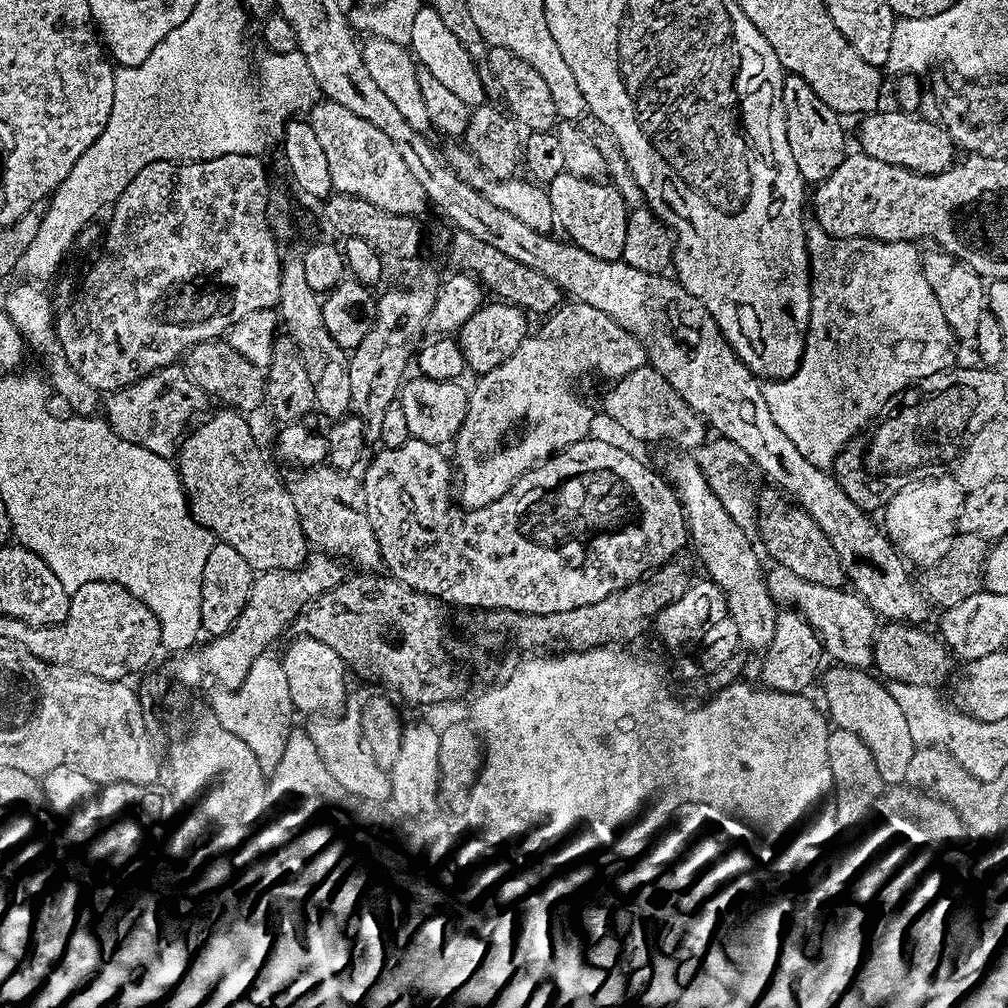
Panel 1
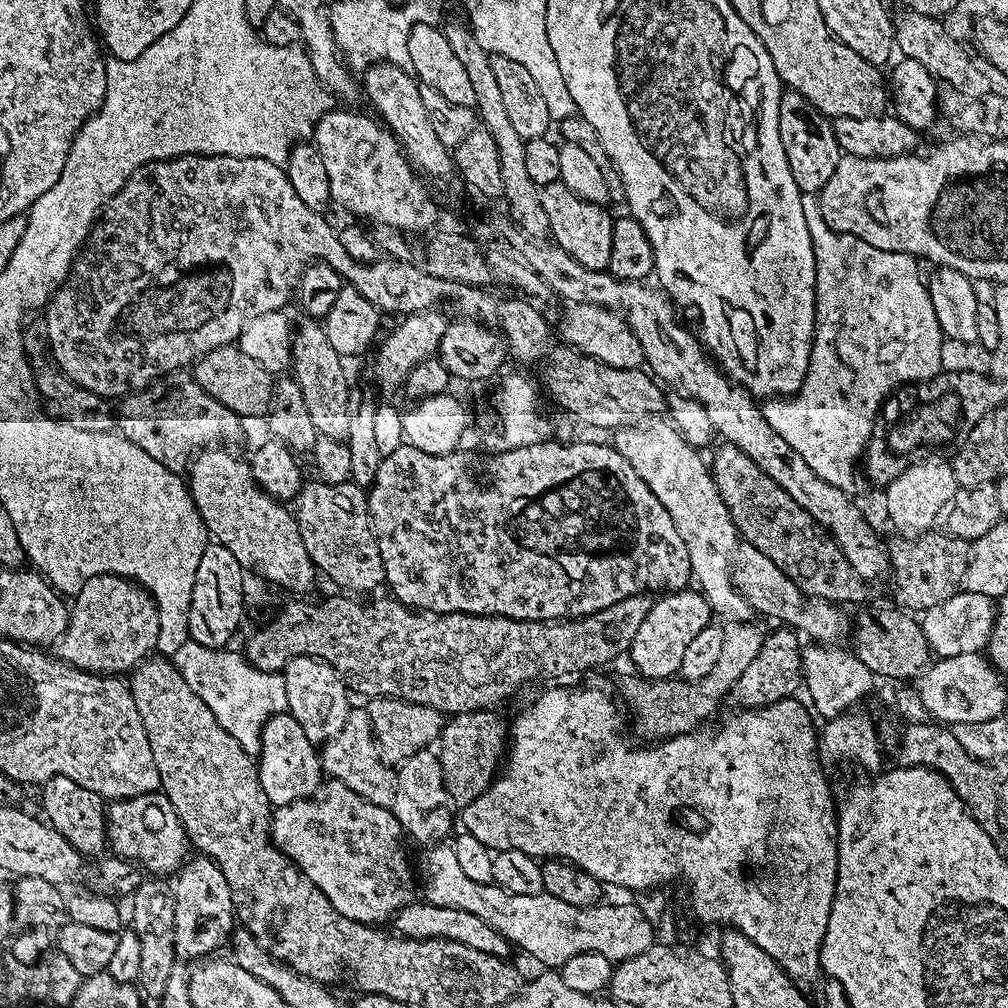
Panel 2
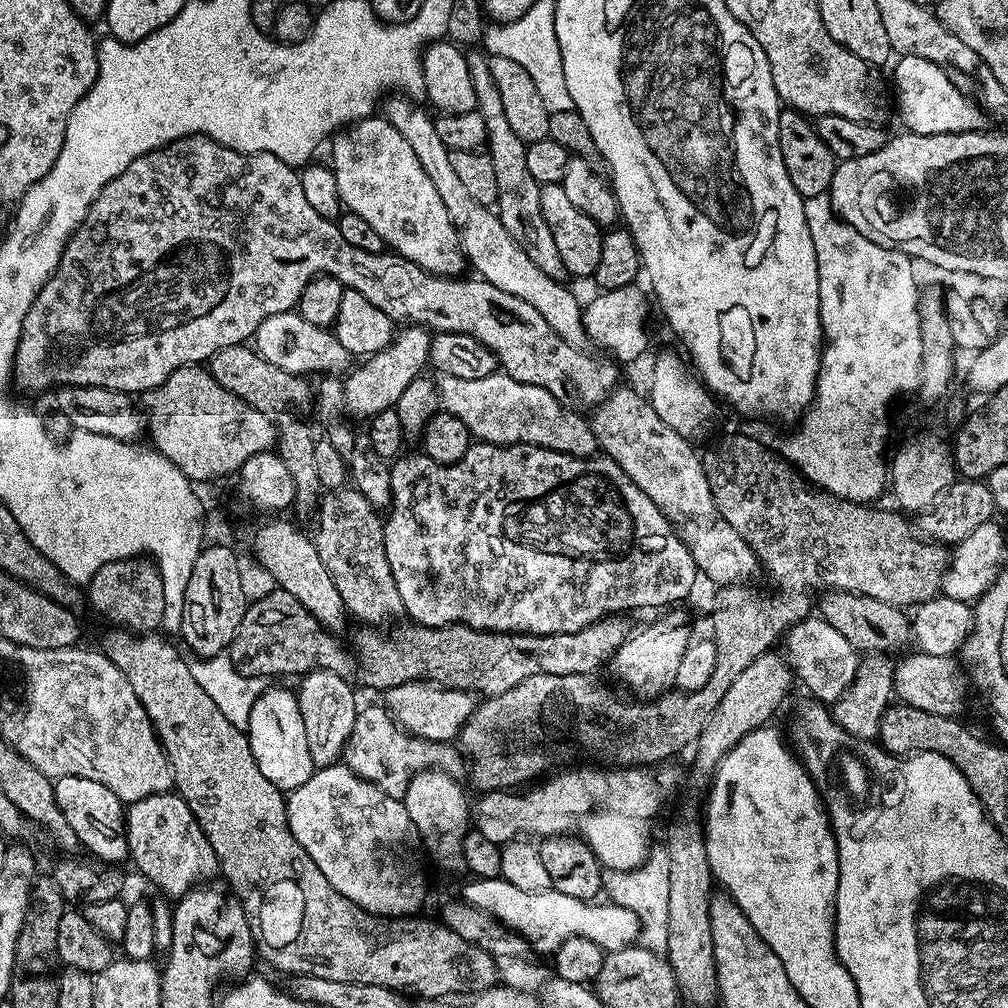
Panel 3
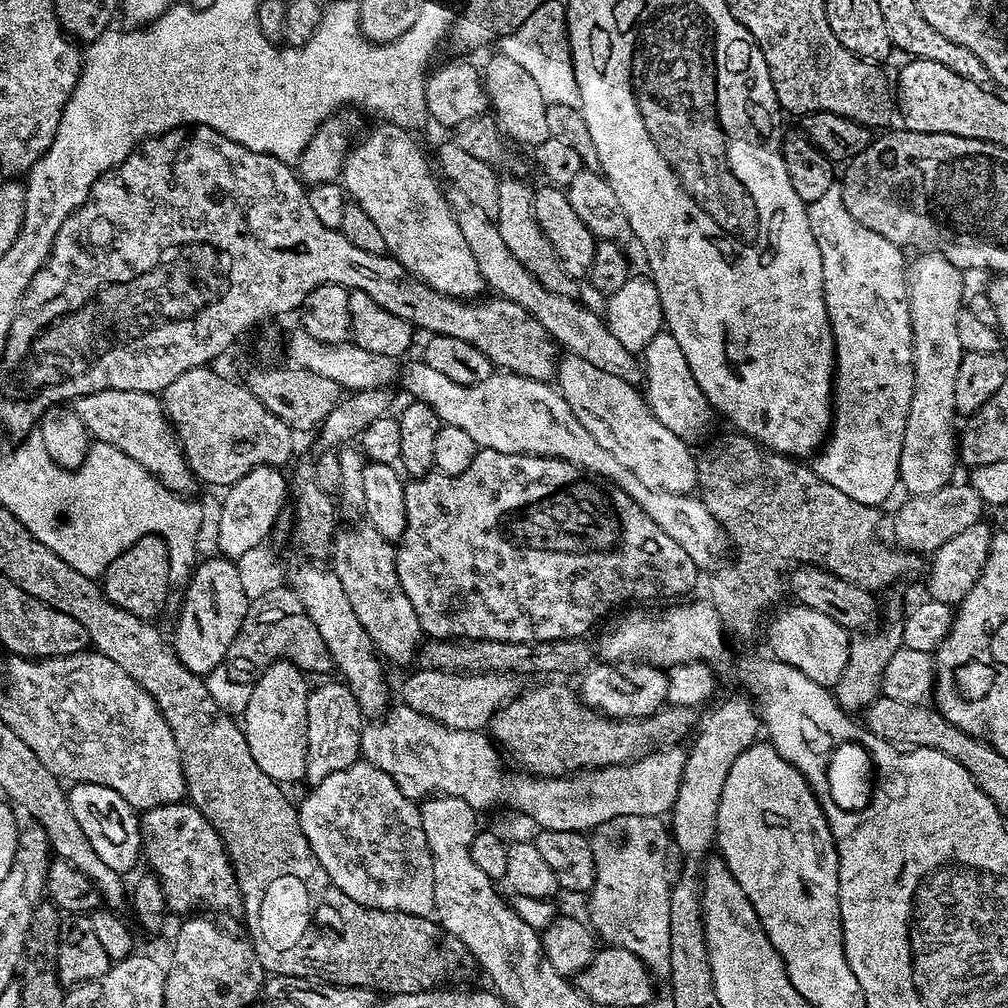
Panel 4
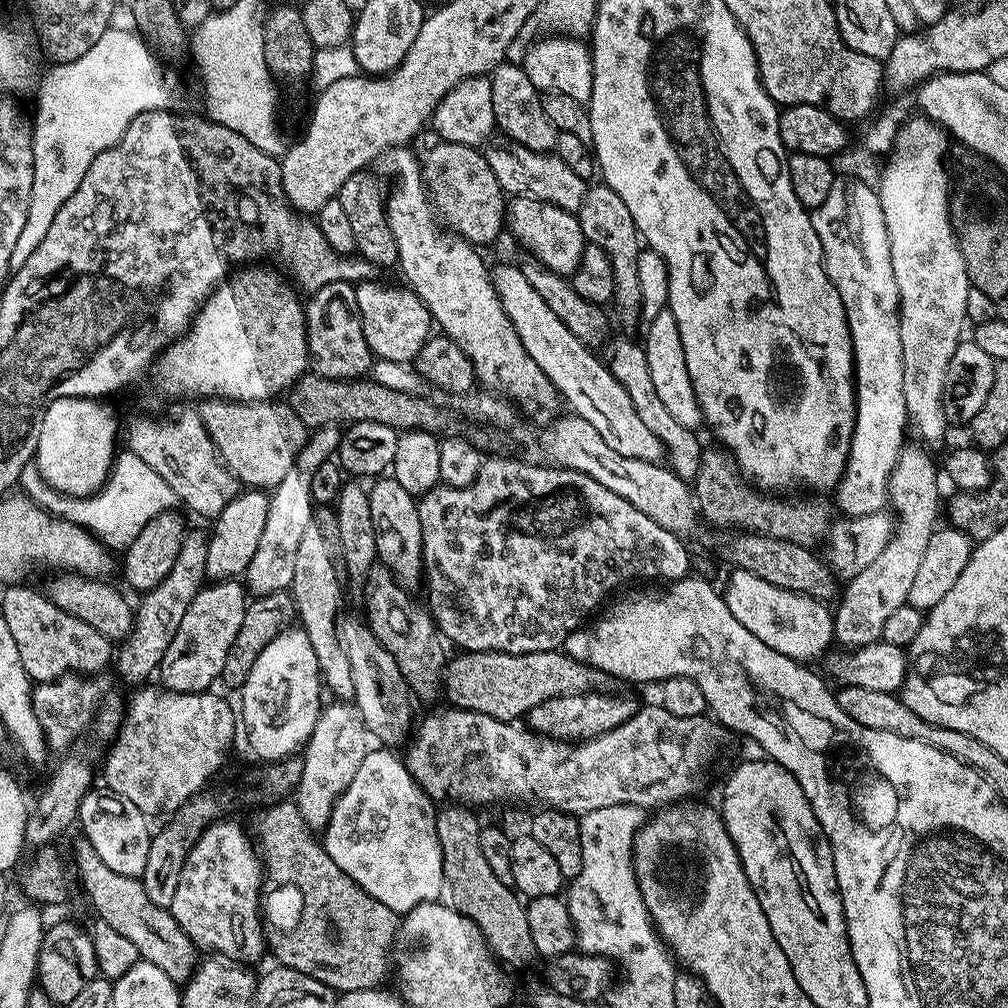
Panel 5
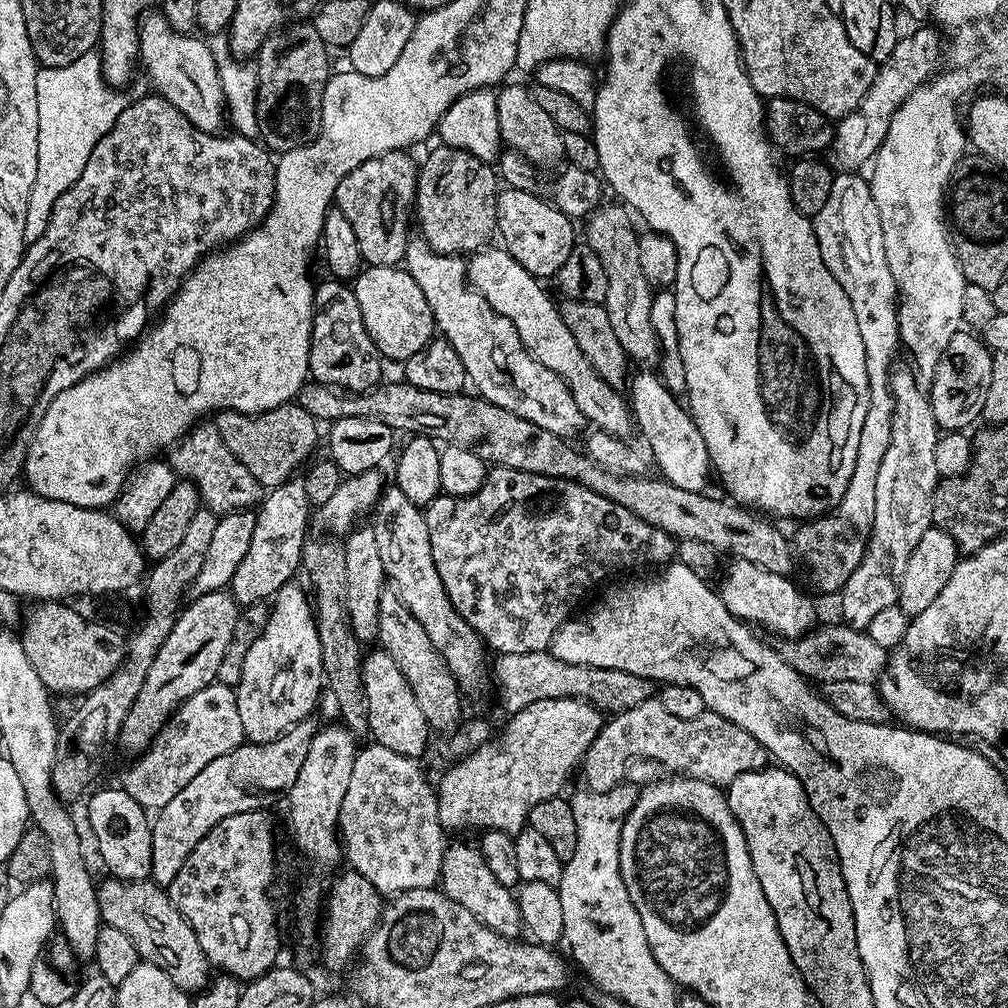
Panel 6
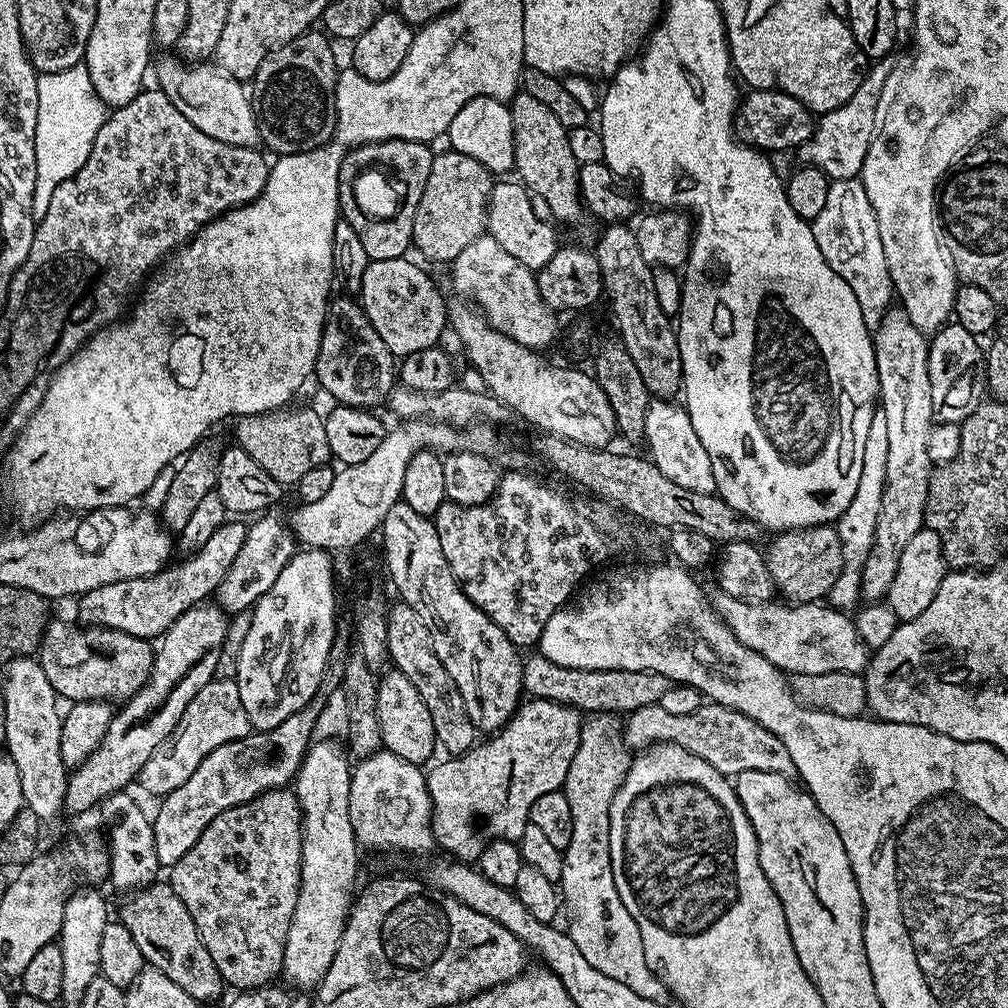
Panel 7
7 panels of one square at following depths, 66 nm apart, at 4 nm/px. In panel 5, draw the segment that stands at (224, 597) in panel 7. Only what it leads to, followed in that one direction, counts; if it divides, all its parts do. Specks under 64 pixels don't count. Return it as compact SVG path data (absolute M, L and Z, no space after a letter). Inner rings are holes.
M336 426L315 429L302 446L298 458L294 458L294 466L290 466L286 478L282 478L282 482L278 482L278 486L271 489L268 514L266 516L266 530L262 530L262 539L258 542L258 554L254 554L254 558L250 558L250 566L246 573L246 588L249 593L256 596L265 596L271 592L283 592L291 589L298 542L301 541L302 534L305 533L306 526L310 523L314 509L314 503L311 498L311 483L314 479L314 474L318 471L318 466L331 461L339 453L341 435L341 429Z

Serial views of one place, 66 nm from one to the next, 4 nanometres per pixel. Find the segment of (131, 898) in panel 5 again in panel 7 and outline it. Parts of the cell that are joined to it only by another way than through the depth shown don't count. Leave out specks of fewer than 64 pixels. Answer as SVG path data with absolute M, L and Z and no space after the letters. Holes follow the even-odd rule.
M171 883L150 884L133 896L136 896L133 900L125 902L118 920L127 926L130 934L134 934L134 942L138 942L138 950L142 950L145 965L166 974L170 982L182 986L182 990L197 1002L216 1000L226 992L218 966L214 966L214 958L210 958L210 950L202 946L202 938L194 918L190 918L190 910L186 910L182 898L174 894Z

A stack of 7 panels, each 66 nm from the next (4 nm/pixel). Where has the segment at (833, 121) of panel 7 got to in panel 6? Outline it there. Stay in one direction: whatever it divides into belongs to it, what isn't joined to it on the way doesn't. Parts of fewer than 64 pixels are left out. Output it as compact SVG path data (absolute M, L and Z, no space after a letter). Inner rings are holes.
M935 27L932 28L920 28L909 36L901 35L891 54L879 61L876 77L866 98L862 98L860 105L849 116L839 117L832 134L832 143L826 149L827 163L837 173L856 172L864 163L865 167L882 146L896 107L919 84L925 84L937 75L941 67L939 66L941 33Z

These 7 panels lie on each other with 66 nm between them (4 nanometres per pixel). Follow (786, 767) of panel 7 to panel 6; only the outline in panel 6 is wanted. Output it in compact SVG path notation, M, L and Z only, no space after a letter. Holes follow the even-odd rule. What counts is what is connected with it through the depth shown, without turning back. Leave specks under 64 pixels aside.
M658 698L615 713L601 728L582 761L582 772L596 790L607 790L624 781L637 786L657 779L656 764L668 774L683 774L699 780L709 780L717 786L727 786L738 774L754 768L767 768L768 751L742 726L734 726L726 718L704 711L698 718L674 718Z

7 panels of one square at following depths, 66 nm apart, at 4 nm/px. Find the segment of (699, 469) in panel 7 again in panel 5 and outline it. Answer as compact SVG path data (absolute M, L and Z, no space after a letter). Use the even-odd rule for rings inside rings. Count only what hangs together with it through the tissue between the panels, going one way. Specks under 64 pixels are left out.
M632 340L618 341L613 346L612 353L606 356L606 363L614 374L614 378L618 378L618 382L622 382L622 386L626 386L626 390L638 410L638 418L642 418L642 422L646 422L646 426L663 442L666 449L666 460L671 470L684 480L695 481L700 465L702 444L696 441L697 433L695 431L682 426L666 410L665 406L662 406L662 401L658 398L657 391L654 390L653 379L650 378L650 369L647 366L643 343L636 342L635 344Z

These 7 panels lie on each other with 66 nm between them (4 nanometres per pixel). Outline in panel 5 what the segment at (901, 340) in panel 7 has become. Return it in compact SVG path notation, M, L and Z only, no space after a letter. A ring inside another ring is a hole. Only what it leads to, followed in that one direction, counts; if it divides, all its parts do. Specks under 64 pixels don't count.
M909 443L901 450L900 461L894 466L892 477L888 480L890 508L898 519L892 540L870 566L853 580L847 581L840 596L840 605L834 608L834 636L839 643L841 640L843 647L855 650L883 639L887 620L898 608L908 603L910 585L918 574L922 554L926 554L928 539L937 527L940 488L936 485L936 468L931 458L919 448L921 445L916 444Z

